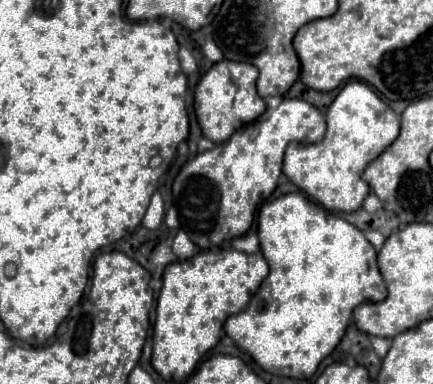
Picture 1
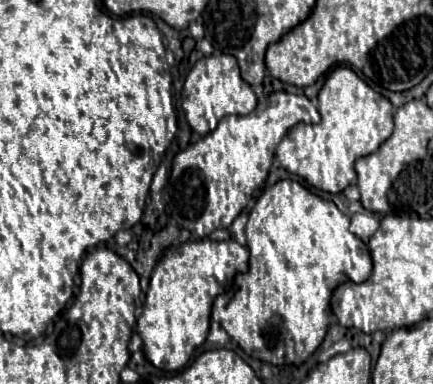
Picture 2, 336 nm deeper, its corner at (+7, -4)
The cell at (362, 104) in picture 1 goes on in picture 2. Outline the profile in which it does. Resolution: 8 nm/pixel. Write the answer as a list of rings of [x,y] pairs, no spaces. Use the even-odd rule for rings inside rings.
[[[337,66],[319,90],[319,124],[295,124],[279,142],[277,158],[285,170],[303,178],[309,186],[339,194],[357,180],[353,162],[375,152],[393,132],[391,102],[365,84],[349,66]]]

